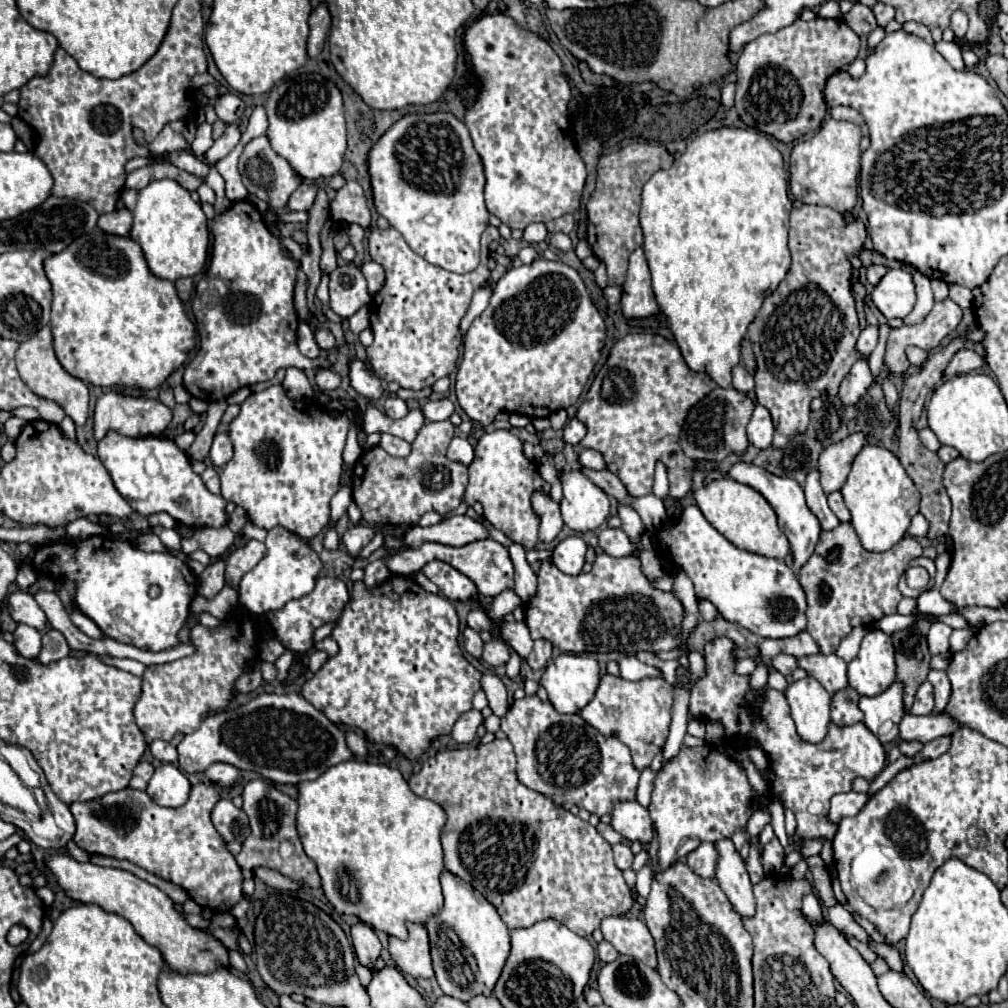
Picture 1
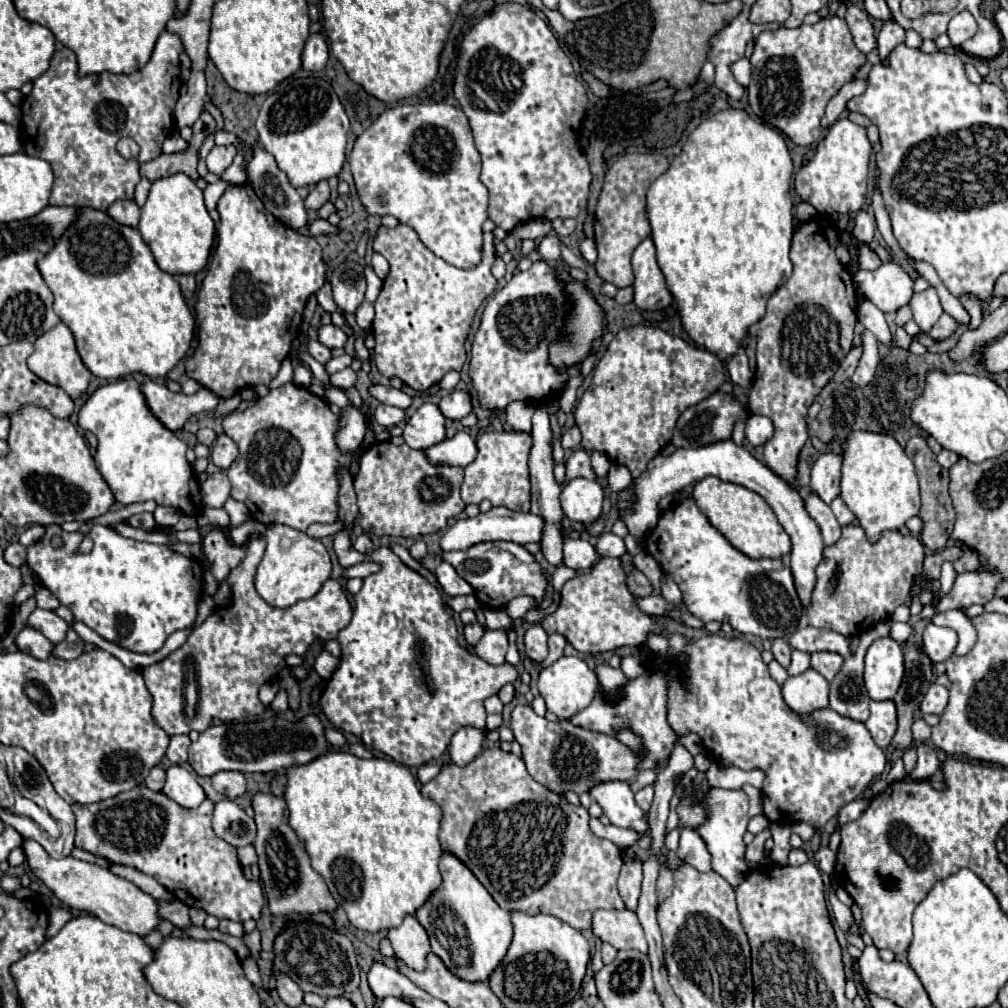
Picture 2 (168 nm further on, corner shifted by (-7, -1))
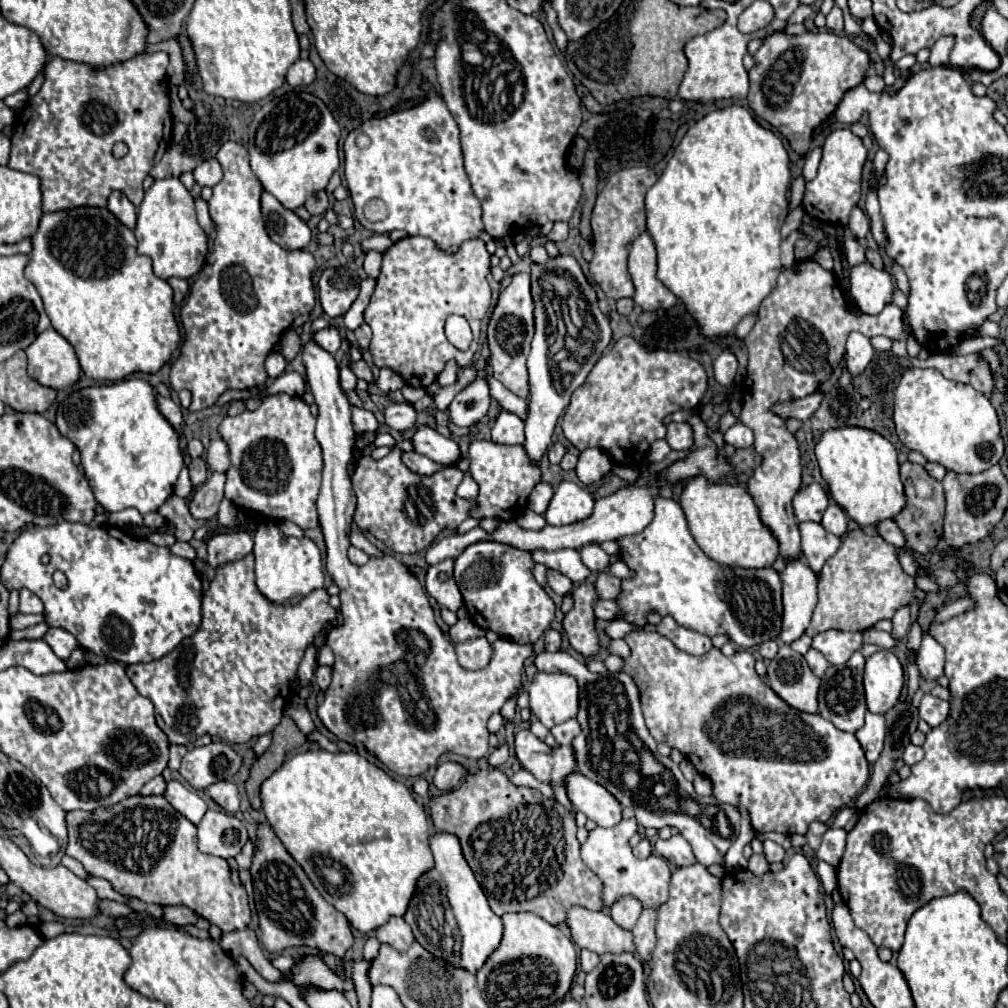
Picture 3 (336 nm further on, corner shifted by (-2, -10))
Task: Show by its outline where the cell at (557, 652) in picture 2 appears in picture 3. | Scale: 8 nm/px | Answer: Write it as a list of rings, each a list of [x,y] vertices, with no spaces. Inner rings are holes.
[[[550,628],[550,630],[546,632],[544,640],[546,640],[546,650],[548,650],[548,652],[556,652],[556,650],[560,650],[560,644],[562,644],[562,636],[560,636],[560,632],[558,632],[558,630]]]

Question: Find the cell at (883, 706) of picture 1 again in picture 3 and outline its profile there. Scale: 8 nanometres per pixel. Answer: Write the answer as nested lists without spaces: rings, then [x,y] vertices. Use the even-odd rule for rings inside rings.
[[[866,712],[866,724],[856,732],[856,738],[858,738],[858,742],[862,744],[862,748],[864,748],[864,752],[866,752],[866,760],[868,760],[870,764],[874,764],[874,760],[876,760],[876,758],[880,756],[880,752],[882,752],[884,732],[886,732],[884,716]]]

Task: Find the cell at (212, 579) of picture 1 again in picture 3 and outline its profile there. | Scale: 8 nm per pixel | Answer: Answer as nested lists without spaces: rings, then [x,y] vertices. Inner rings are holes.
[[[224,532],[216,534],[208,540],[208,564],[218,568],[220,564],[228,564],[244,558],[252,552],[252,536],[248,532]]]

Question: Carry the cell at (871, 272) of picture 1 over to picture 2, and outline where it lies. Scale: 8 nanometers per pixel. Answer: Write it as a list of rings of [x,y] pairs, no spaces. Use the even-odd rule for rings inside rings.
[[[861,245],[861,247],[859,247],[859,265],[861,265],[863,269],[875,271],[877,267],[881,267],[881,259],[877,257],[875,251],[869,249],[869,245]]]

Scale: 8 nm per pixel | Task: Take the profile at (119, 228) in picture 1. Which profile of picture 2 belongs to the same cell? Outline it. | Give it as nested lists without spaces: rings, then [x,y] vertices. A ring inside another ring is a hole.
[[[117,201],[113,203],[107,213],[121,225],[127,227],[137,227],[139,223],[139,207],[135,205],[135,201]]]

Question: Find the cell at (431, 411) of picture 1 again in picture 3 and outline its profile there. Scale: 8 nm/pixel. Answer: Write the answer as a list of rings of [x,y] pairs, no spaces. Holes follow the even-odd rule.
[[[476,378],[448,406],[450,420],[456,426],[474,426],[488,414],[490,400],[490,386],[486,378]]]

